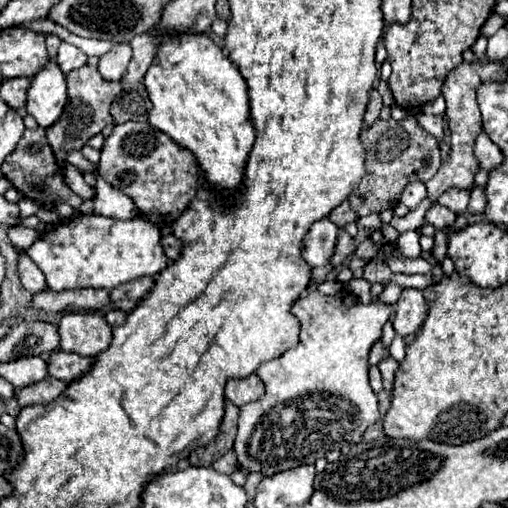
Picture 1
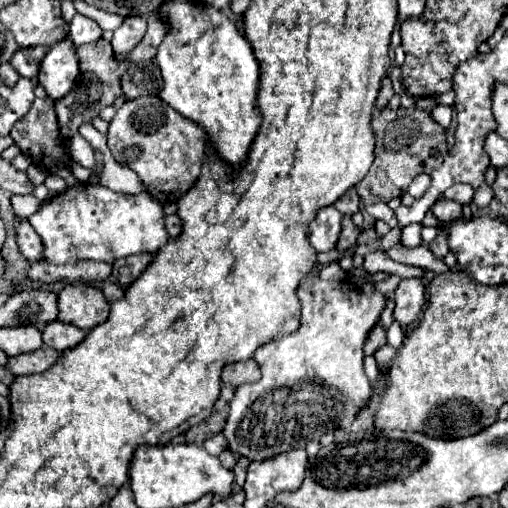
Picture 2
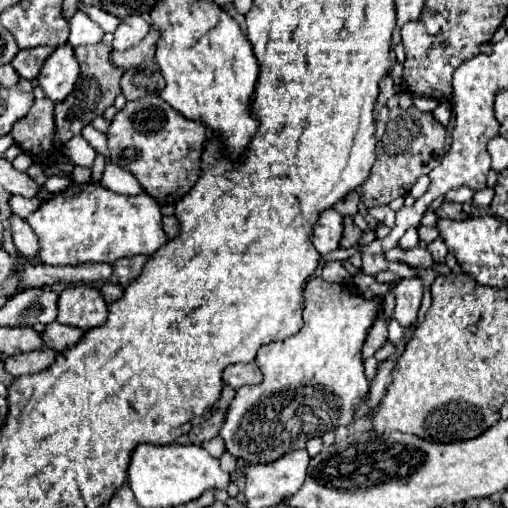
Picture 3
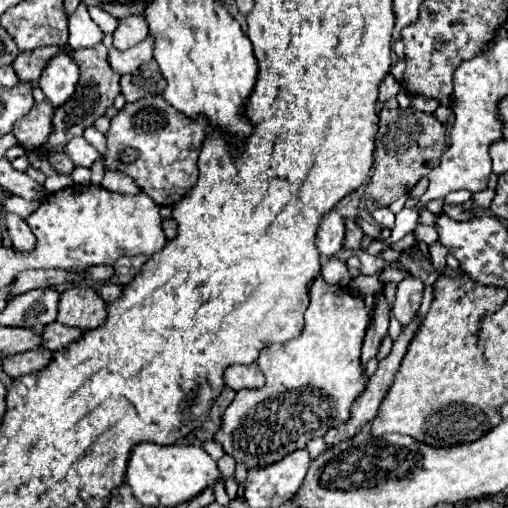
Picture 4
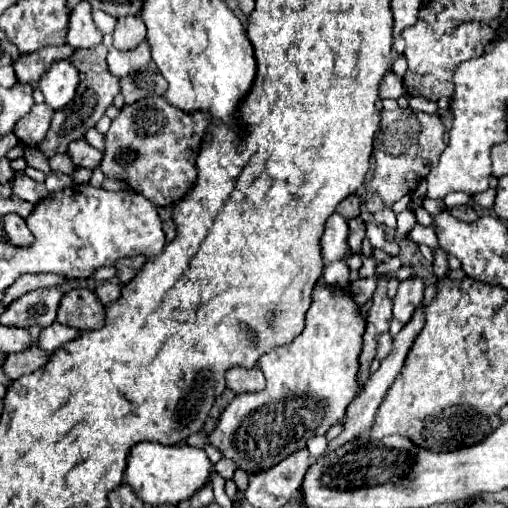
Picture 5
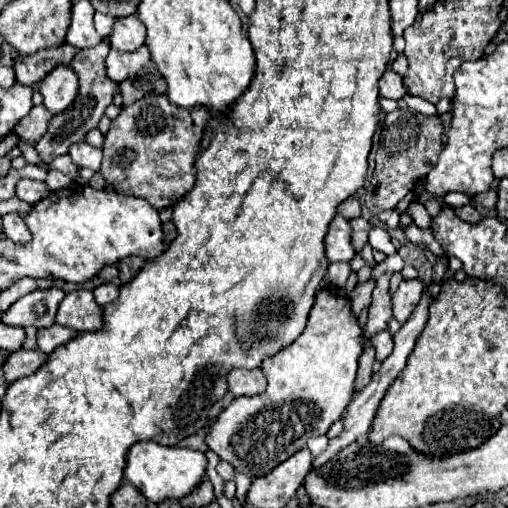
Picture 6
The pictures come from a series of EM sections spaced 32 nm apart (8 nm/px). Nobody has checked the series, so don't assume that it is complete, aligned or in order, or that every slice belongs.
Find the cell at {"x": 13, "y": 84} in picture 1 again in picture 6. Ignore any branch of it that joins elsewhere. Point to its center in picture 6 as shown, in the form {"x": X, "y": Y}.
{"x": 32, "y": 70}

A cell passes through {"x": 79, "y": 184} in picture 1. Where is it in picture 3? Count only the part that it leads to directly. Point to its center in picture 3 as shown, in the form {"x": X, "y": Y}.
{"x": 79, "y": 151}

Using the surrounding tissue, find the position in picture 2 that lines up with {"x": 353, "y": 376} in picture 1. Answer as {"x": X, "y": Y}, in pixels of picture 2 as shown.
{"x": 349, "y": 362}

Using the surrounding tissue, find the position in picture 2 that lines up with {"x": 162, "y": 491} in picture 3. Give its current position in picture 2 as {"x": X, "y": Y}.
{"x": 162, "y": 491}

